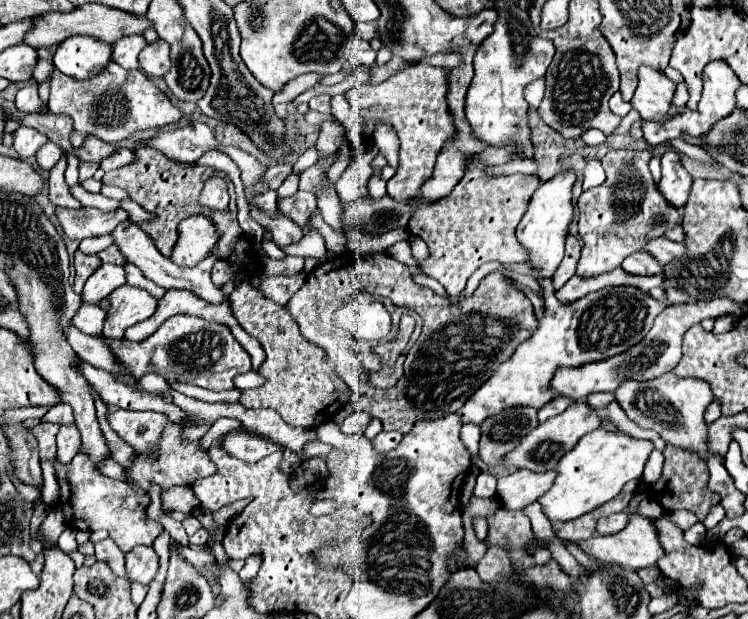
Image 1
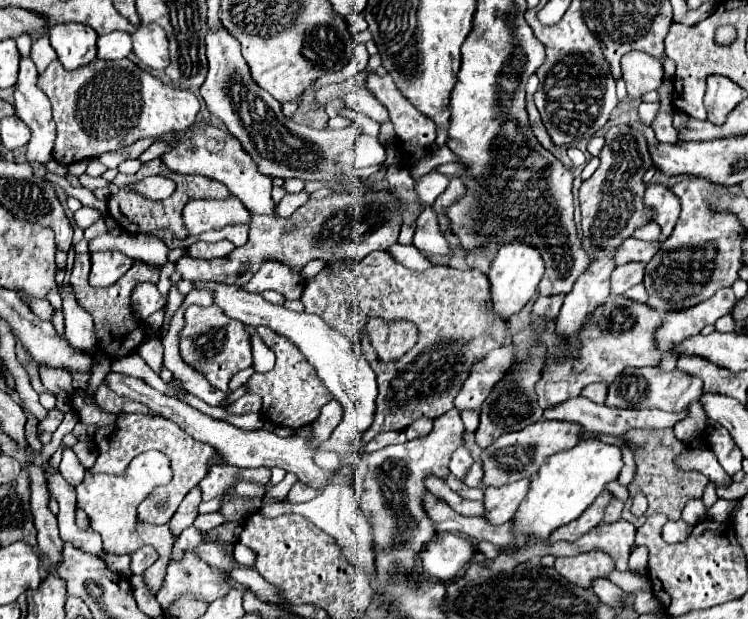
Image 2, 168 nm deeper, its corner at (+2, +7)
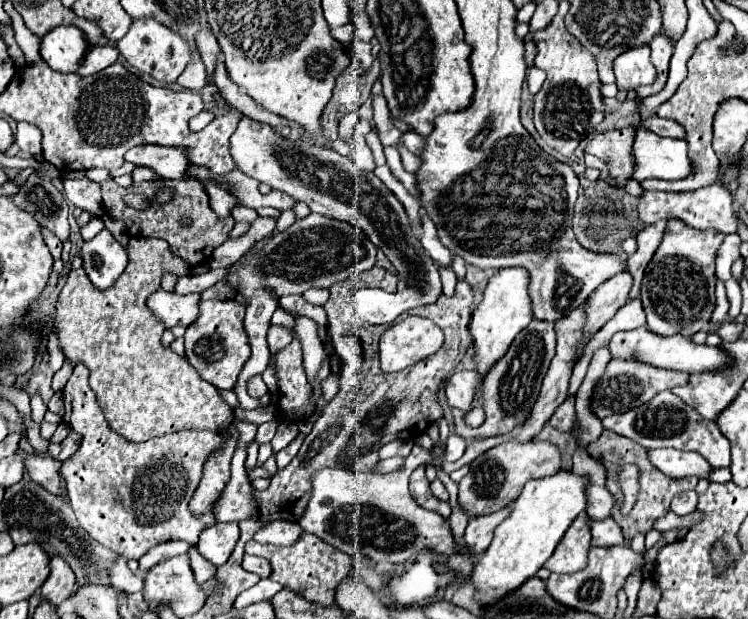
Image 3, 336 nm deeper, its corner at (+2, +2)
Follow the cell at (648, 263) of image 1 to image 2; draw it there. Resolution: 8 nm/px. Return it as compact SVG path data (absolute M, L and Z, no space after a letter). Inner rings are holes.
M626 263L616 267L610 277L610 295L616 297L626 293L630 287L642 283L642 277L644 277L644 263Z

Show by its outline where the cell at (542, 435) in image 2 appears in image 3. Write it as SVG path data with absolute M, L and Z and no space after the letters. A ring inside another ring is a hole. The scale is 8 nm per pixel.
M548 440L498 444L480 454L470 464L470 472L458 484L458 502L464 510L468 510L470 516L500 510L518 498L528 480L556 474L560 466L562 466L560 448Z

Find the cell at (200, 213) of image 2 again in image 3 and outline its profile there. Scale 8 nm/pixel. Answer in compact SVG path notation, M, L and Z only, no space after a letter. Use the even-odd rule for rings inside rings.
M206 184L204 188L206 188L206 194L210 198L210 208L218 216L218 220L230 218L230 210L234 210L234 206L238 204L238 200L230 192L226 192L226 190L222 190L222 188L214 186L214 184L212 186Z

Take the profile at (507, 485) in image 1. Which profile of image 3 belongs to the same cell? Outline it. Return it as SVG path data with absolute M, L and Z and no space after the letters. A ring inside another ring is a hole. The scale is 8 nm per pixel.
M506 506L502 510L496 510L494 514L484 514L484 516L478 516L478 518L470 518L466 534L464 534L464 542L466 542L466 546L470 546L472 554L480 554L490 546L496 526L504 518L508 518L510 510L512 510L512 506Z

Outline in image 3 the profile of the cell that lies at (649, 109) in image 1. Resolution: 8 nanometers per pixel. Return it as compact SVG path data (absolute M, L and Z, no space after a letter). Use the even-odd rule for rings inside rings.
M640 46L634 50L628 50L626 54L618 56L614 60L614 74L616 74L616 84L620 90L628 92L644 84L652 84L656 80L656 68L650 62L650 48Z

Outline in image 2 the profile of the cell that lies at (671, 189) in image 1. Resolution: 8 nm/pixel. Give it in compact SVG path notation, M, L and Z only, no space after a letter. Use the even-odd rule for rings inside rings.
M650 185L646 189L644 203L644 207L652 211L652 221L662 229L656 243L664 243L678 221L678 197L674 197L674 193L670 193L670 189L662 185Z

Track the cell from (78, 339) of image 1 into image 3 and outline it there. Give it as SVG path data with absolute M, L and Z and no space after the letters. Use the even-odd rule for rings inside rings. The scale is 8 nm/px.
M254 376L254 378L248 382L248 394L250 394L252 398L260 398L260 396L264 396L266 392L268 392L268 388L266 388L266 384L262 382L260 376Z

